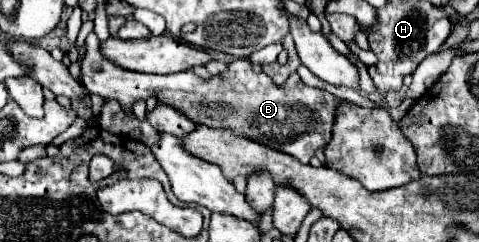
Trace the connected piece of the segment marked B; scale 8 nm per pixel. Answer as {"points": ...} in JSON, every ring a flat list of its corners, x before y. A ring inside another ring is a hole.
{"points":[[94,32,88,34,86,46,88,52,82,60,84,88,104,100,116,100,130,118,134,118,132,106,136,102,154,96,160,104,178,110,194,124,230,130,232,134,246,136,262,146,286,152,300,162,310,162,316,150,326,148,332,138,332,126,342,100,322,88,306,86,296,72,290,74,282,86,276,86,264,72,256,74,248,60,238,58,230,62,222,74,212,76,210,80,202,80,194,72,156,76,118,70,118,66,110,64,106,58,102,58,102,54,98,54,100,40]]}

